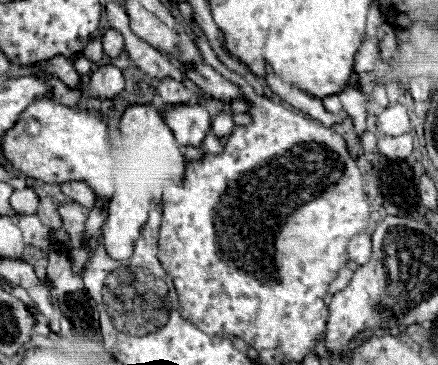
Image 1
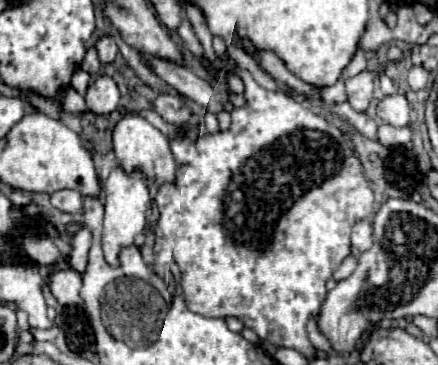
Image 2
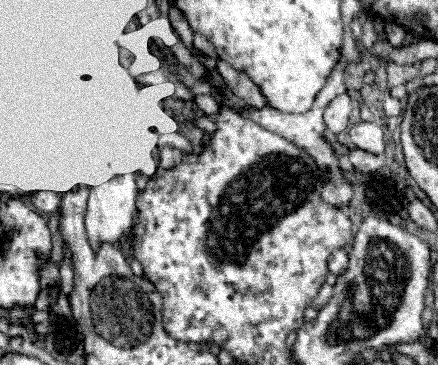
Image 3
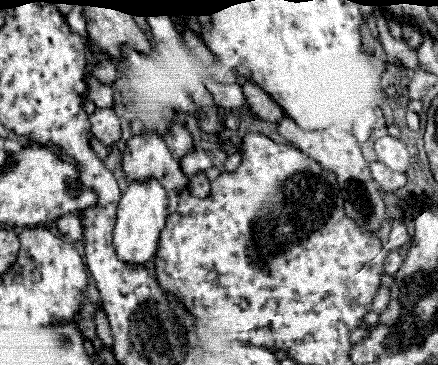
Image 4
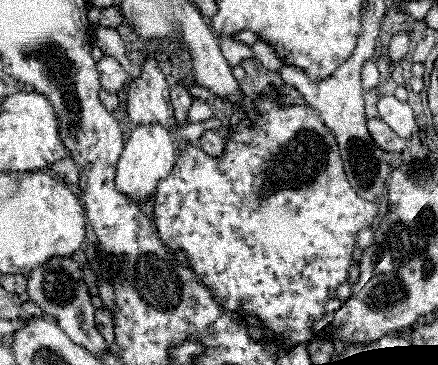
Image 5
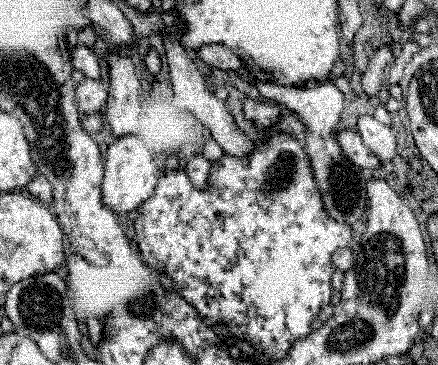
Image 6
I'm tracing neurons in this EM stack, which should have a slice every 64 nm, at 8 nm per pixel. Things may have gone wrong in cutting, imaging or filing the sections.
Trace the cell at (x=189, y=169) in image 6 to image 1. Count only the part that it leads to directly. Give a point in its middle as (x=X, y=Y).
(x=190, y=123)

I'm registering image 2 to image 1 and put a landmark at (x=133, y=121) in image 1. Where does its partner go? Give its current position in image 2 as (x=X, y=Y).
(x=129, y=134)

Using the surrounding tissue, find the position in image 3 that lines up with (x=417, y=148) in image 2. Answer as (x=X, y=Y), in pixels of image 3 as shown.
(x=394, y=172)

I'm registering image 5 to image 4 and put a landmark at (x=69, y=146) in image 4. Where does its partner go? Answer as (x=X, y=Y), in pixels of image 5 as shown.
(x=74, y=93)

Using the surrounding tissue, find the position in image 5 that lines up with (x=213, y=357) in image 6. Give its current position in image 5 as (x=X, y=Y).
(x=230, y=338)

